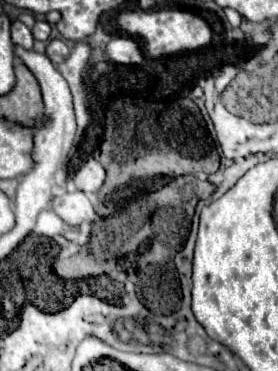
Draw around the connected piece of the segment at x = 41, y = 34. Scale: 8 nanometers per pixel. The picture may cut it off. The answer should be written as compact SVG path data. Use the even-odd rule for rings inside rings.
M38 20L38 22L34 24L34 28L32 28L32 34L34 34L36 40L46 42L46 40L50 38L50 24L44 22L44 20Z

